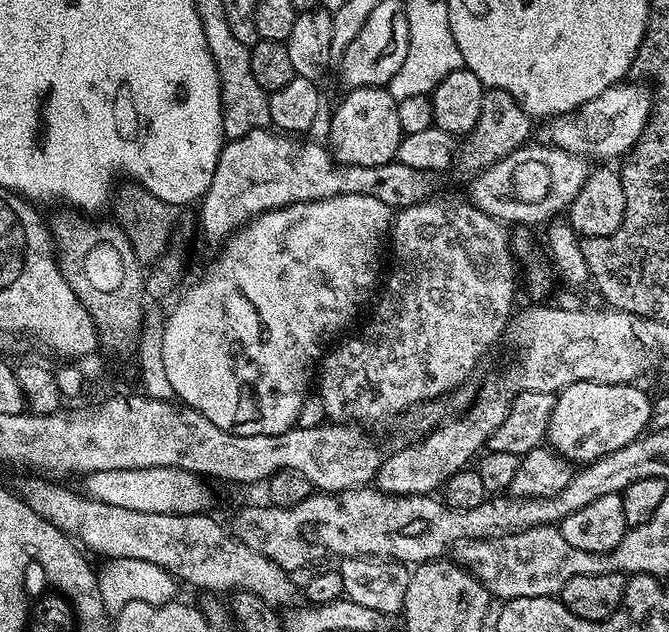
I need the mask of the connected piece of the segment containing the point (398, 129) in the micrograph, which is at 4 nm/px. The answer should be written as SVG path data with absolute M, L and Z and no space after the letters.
M387 87L353 88L348 97L332 112L332 121L328 124L327 147L337 164L346 166L382 166L396 160L396 151L404 136L402 122L398 122L398 101L391 96Z

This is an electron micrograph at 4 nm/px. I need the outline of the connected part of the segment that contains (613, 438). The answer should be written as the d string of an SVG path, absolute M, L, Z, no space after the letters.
M594 381L574 382L560 390L554 414L550 414L547 443L576 466L591 463L614 450L622 450L644 435L652 422L653 397L631 384L599 384Z

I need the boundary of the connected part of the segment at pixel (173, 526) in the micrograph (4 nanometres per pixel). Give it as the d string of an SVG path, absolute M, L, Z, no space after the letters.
M24 484L18 492L34 514L65 532L89 553L97 552L108 560L154 562L177 581L185 580L196 588L205 588L203 591L208 594L228 594L233 590L253 592L273 606L291 605L295 601L292 599L298 596L297 585L296 588L292 585L293 577L289 573L270 562L270 558L250 550L212 514L142 514L98 502L84 494L78 496L56 484Z

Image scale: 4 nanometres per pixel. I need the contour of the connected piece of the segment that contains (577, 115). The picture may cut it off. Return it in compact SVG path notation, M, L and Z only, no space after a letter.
M621 82L615 84L612 88L602 90L602 94L598 94L598 98L590 98L590 102L586 102L581 108L574 109L573 112L567 112L564 116L558 116L547 121L548 137L547 143L554 148L561 148L575 156L583 156L585 158L593 158L597 156L597 161L604 162L607 156L623 157L635 147L637 140L644 135L650 124L652 115L653 93L648 92L640 84L628 84L629 82Z

